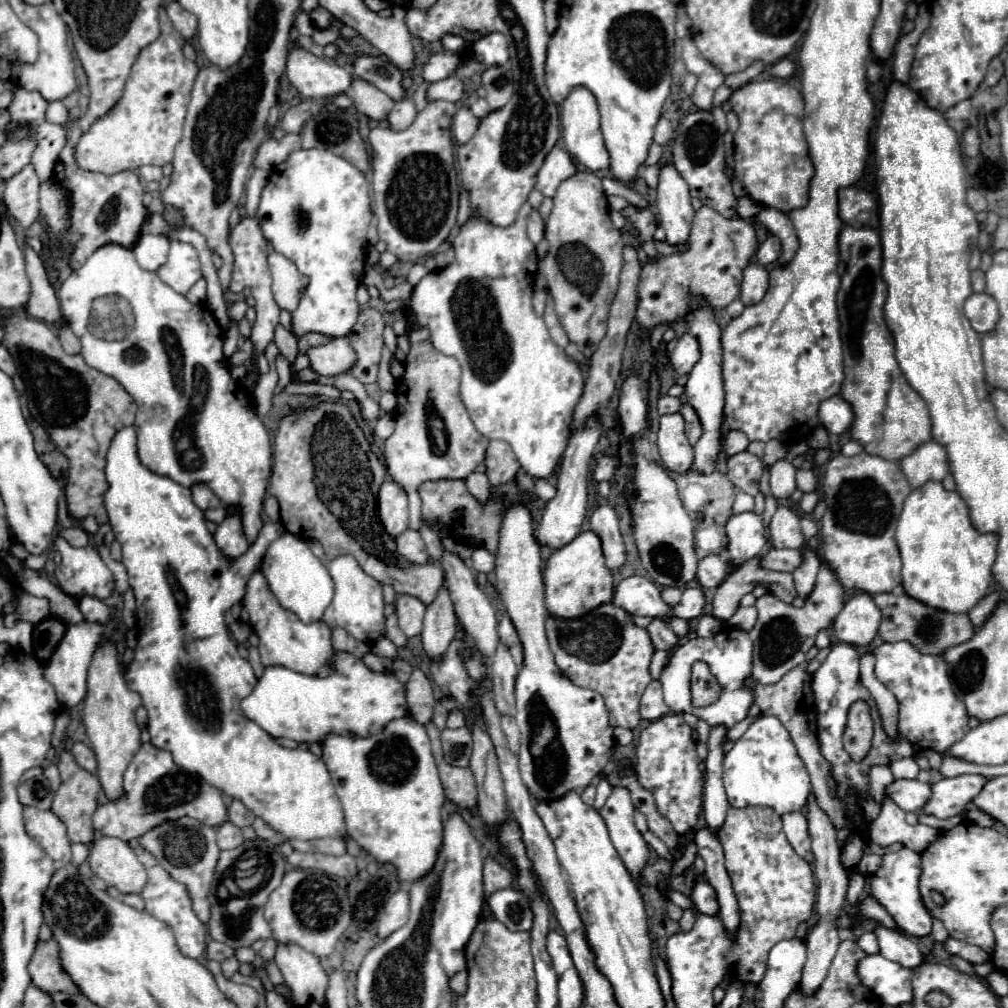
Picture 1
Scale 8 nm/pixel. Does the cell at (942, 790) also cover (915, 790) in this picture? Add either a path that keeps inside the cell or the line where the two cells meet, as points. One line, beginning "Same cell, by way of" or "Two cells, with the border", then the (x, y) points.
Two cells, with the border (920, 812), (920, 810), (925, 806), (925, 803), (929, 800), (929, 797), (931, 796), (931, 782)

